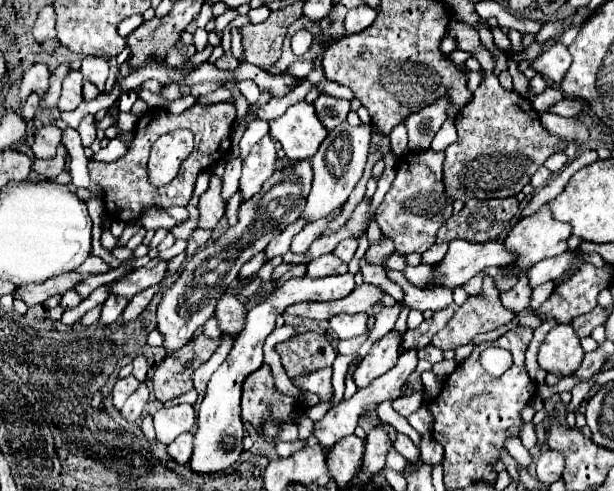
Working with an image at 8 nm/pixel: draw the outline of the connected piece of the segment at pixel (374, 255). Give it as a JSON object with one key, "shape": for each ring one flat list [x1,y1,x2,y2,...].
{"shape":[[383,236,379,242,375,242,375,244,369,246,369,250,367,250,367,262,371,262,371,264,383,264,383,258,387,258,393,252,395,252,393,250,393,242,387,236]]}

